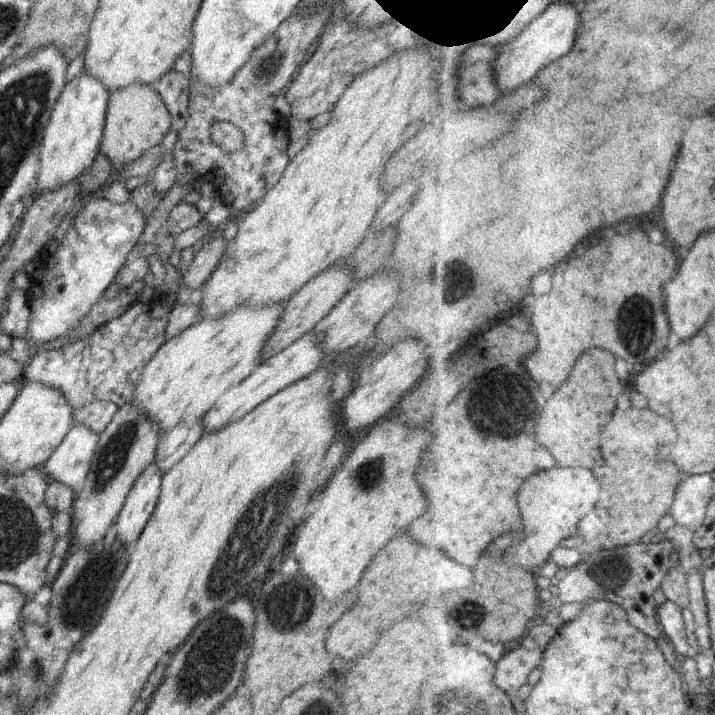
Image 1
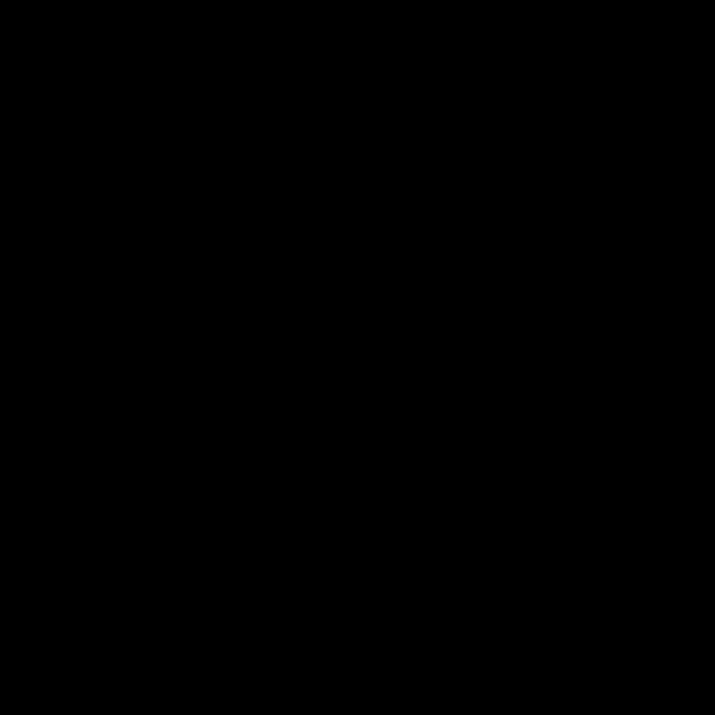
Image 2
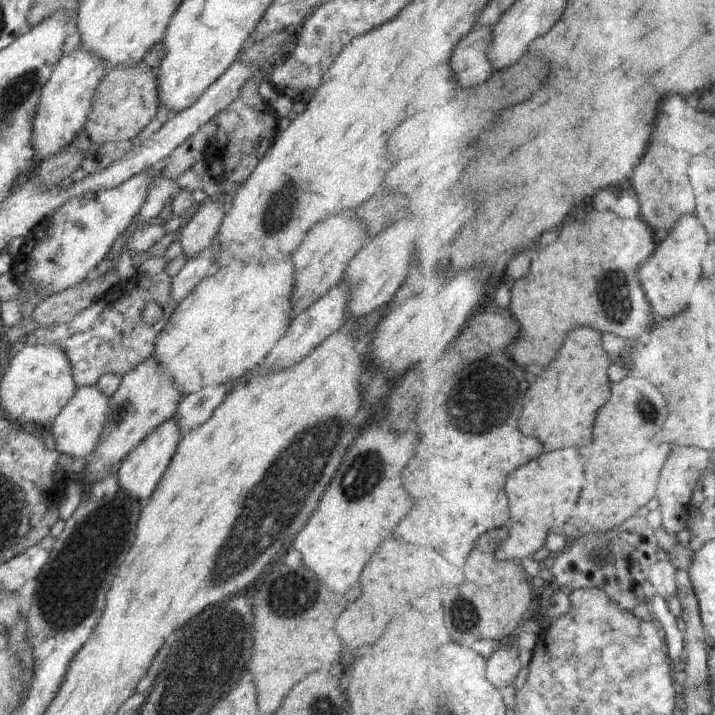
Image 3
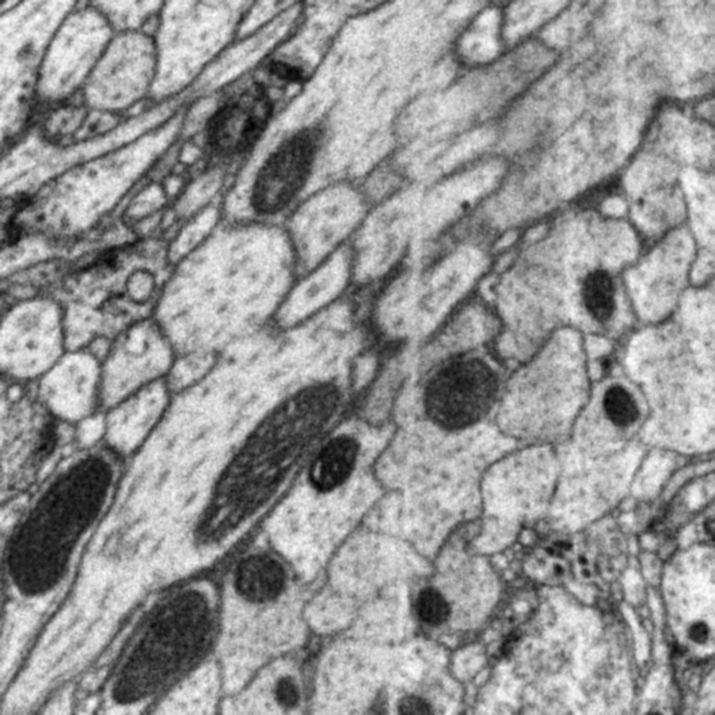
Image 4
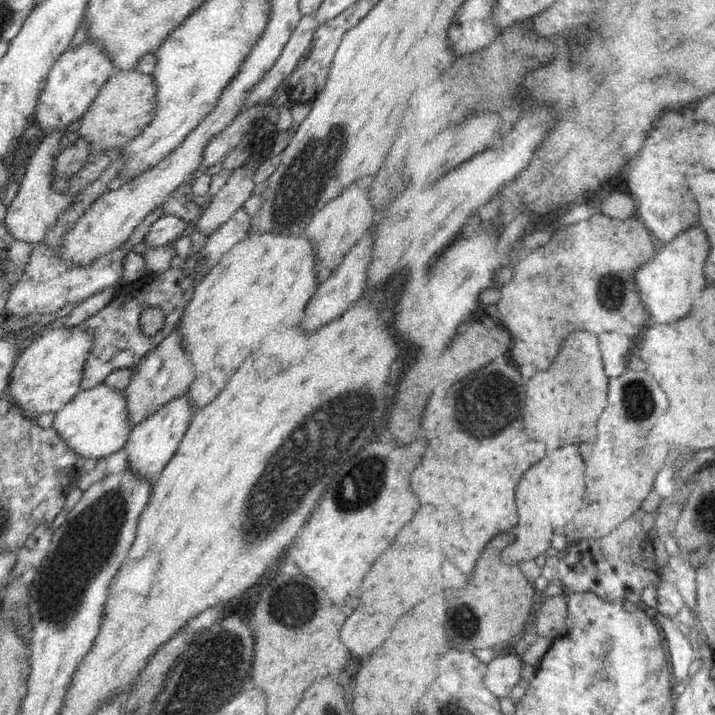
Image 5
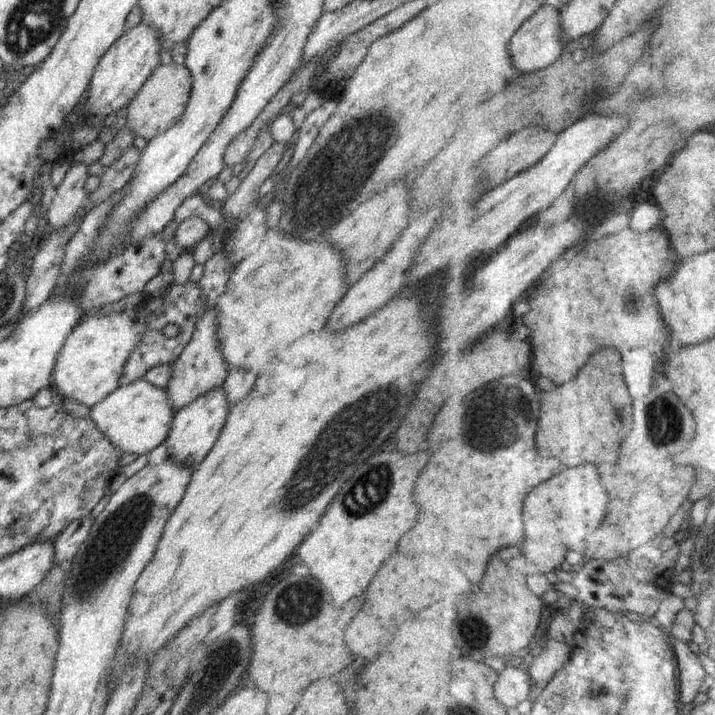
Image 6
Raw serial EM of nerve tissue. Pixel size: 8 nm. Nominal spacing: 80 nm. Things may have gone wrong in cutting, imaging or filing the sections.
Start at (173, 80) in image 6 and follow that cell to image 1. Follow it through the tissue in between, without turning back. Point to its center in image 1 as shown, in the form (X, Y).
(138, 117)

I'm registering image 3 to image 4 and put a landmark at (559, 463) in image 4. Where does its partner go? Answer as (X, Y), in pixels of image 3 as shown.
(581, 465)

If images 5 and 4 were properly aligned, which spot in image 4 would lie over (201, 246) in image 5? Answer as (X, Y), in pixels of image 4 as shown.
(185, 218)

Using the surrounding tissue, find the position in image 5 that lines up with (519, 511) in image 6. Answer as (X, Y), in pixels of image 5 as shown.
(510, 499)

